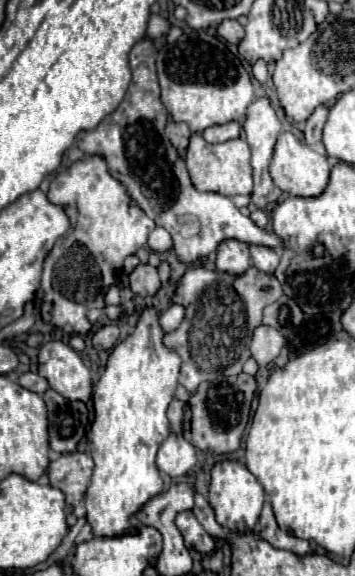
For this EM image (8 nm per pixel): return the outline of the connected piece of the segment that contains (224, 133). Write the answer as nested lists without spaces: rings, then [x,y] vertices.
[[[228,122],[222,126],[210,126],[208,130],[204,130],[204,140],[206,142],[226,142],[232,138],[238,138],[240,134],[240,124],[238,122]]]

